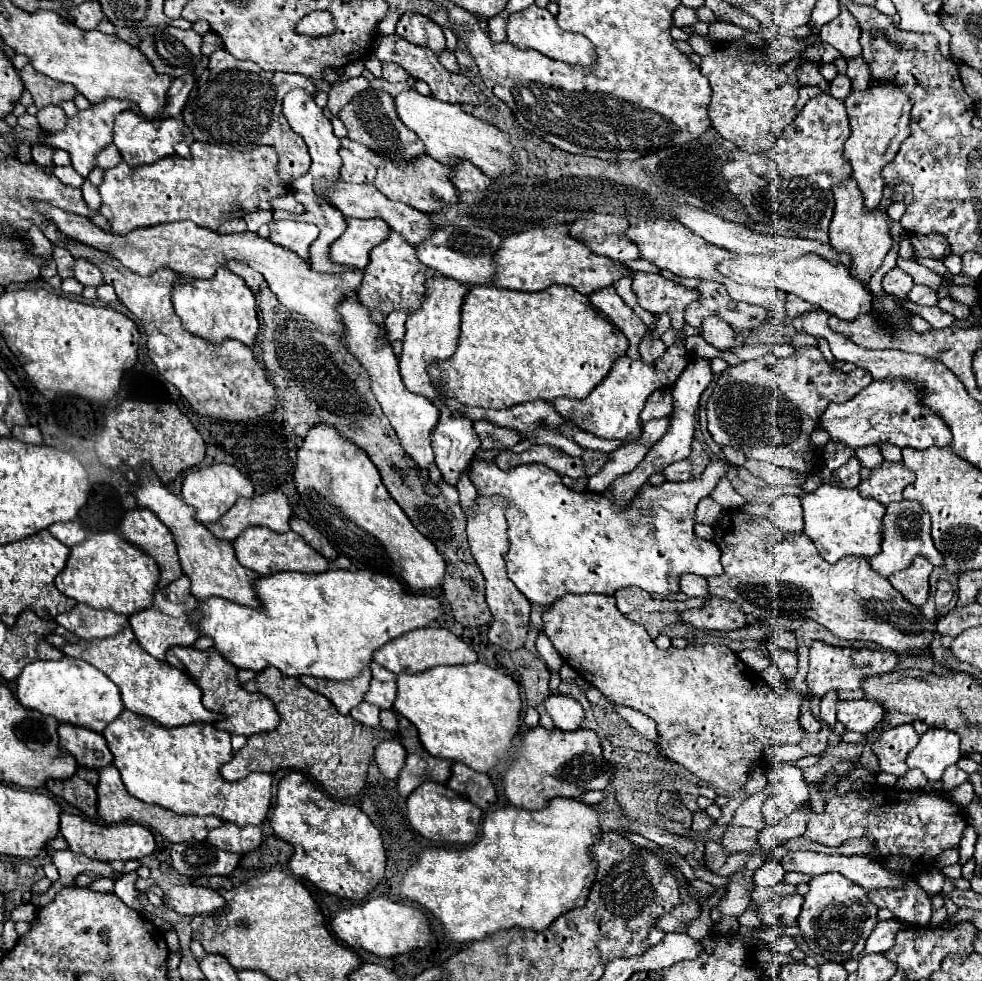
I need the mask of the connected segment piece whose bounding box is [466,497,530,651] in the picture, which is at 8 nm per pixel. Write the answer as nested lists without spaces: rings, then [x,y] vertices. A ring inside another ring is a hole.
[[[498,497],[490,499],[476,499],[476,507],[468,511],[468,543],[470,551],[484,573],[486,579],[486,601],[492,613],[492,627],[488,633],[488,639],[494,645],[500,645],[508,651],[514,651],[524,645],[526,633],[528,633],[528,621],[530,621],[530,601],[512,585],[512,581],[506,575],[506,563],[504,553],[508,551],[508,537],[506,537],[506,519],[504,519],[504,501]]]

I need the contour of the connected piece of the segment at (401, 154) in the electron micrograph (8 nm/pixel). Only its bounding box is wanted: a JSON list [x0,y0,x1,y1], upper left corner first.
[338,89,424,159]

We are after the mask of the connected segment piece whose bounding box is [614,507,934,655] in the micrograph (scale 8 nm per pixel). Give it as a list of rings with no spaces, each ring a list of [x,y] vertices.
[[[740,507],[726,509],[714,527],[714,533],[716,533],[714,543],[722,551],[724,573],[720,577],[708,579],[708,597],[702,597],[702,599],[696,597],[696,599],[688,599],[684,603],[654,599],[650,593],[646,593],[640,587],[624,587],[614,593],[618,611],[624,615],[630,611],[636,611],[636,609],[647,612],[682,612],[684,609],[702,607],[712,597],[720,597],[720,599],[728,599],[728,601],[736,603],[746,615],[754,615],[760,621],[768,621],[768,619],[776,619],[776,617],[806,617],[806,619],[818,621],[820,625],[824,625],[828,631],[832,631],[840,639],[872,641],[872,643],[878,643],[900,655],[910,653],[910,651],[914,651],[916,655],[922,655],[924,649],[930,645],[930,641],[932,641],[930,631],[934,629],[934,625],[922,617],[918,607],[908,605],[908,601],[890,585],[890,581],[886,577],[872,571],[868,565],[868,559],[844,557],[836,565],[832,565],[818,555],[810,537],[806,537],[804,533],[782,533],[766,517],[746,513]]]

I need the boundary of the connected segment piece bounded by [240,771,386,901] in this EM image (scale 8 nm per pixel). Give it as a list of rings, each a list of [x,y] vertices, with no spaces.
[[[300,771],[286,773],[278,783],[276,809],[270,823],[276,835],[270,835],[252,853],[242,855],[242,867],[264,869],[270,865],[288,863],[288,859],[292,857],[288,867],[294,875],[314,883],[318,889],[330,895],[350,901],[364,899],[384,877],[384,843],[380,831],[372,825],[368,815],[354,805],[346,805],[318,791]]]

